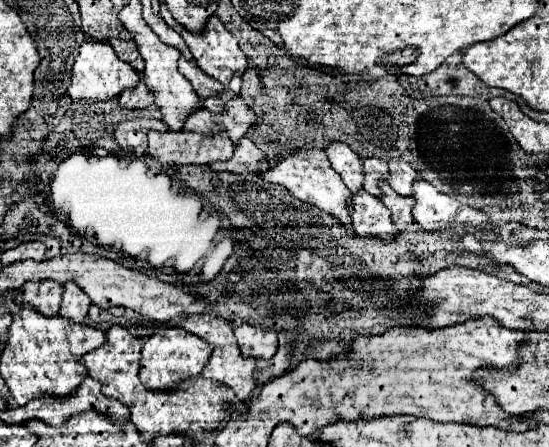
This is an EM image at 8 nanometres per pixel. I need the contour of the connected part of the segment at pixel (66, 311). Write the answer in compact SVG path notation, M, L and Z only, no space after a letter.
M67 283L63 291L63 303L61 303L59 315L73 323L83 323L89 307L91 307L89 297L75 283Z

